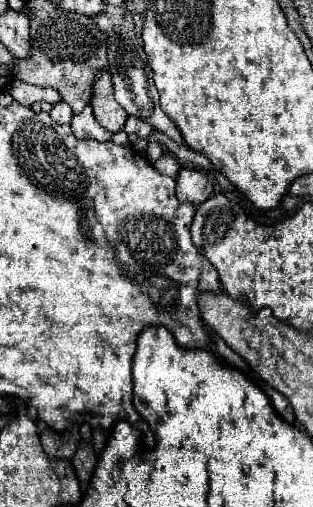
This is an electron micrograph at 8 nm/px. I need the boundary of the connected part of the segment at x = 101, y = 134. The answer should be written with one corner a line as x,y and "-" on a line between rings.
86,106
80,114
72,116
72,132
76,134
76,138
94,138
98,142
108,142
112,140
112,132
104,130
92,116
92,108

